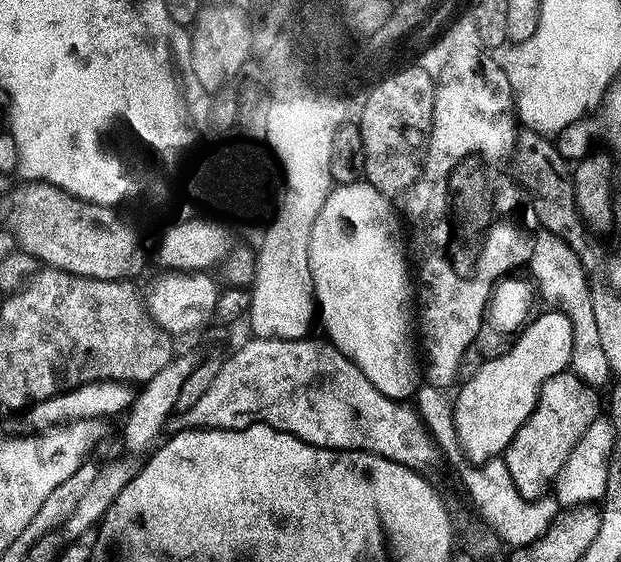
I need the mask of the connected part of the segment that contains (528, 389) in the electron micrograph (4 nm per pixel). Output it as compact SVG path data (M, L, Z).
M556 311L545 312L549 313L541 313L537 318L534 316L516 334L517 342L506 353L501 353L498 357L491 358L490 361L482 360L476 371L464 378L465 386L458 391L457 398L455 396L452 398L454 431L458 436L461 454L466 462L479 465L492 457L502 456L511 443L511 439L516 435L517 428L531 415L542 383L548 377L554 377L557 373L566 372L570 368L572 333L568 317Z

